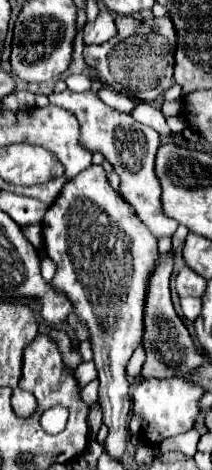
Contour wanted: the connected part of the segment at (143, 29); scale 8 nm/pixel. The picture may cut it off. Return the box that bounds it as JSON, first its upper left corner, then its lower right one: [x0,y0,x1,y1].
[85,16,177,102]

